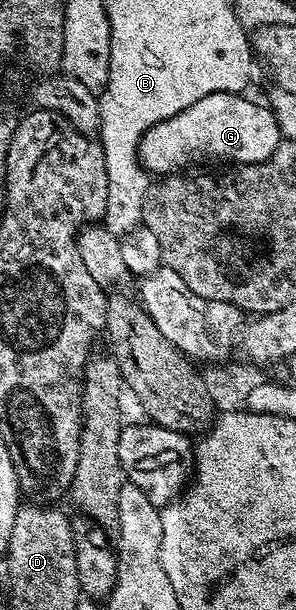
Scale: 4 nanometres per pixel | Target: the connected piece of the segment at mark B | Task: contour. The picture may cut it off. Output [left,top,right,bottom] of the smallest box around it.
[97,21,253,237]

